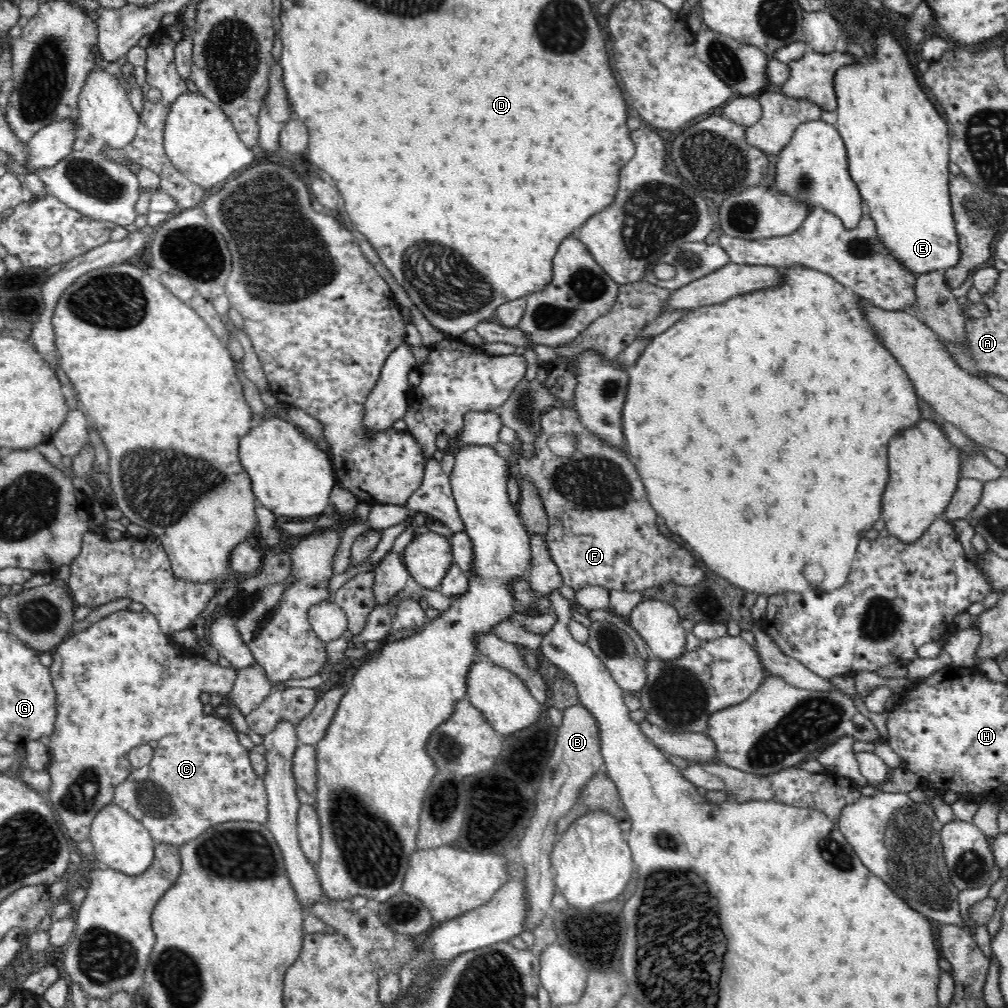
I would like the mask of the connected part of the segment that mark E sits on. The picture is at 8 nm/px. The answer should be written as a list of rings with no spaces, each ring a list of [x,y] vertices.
[[[880,27],[873,36],[875,53],[871,63],[856,60],[838,68],[834,76],[838,129],[847,150],[848,168],[857,184],[862,204],[875,222],[877,235],[889,250],[915,276],[926,272],[944,273],[960,260],[958,233],[950,199],[950,126],[931,99],[906,57],[906,51],[888,29]]]

